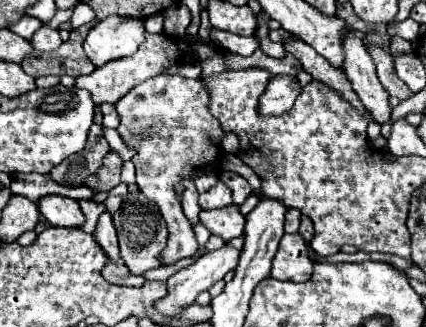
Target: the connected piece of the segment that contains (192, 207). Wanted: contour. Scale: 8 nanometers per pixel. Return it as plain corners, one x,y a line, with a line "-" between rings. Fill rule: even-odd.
184,181
184,195
182,195
182,209
184,209
184,215
186,219
190,221
190,225
196,225
200,223
198,221
198,213
200,213
200,207
198,207
198,191
194,187
194,183
190,181

